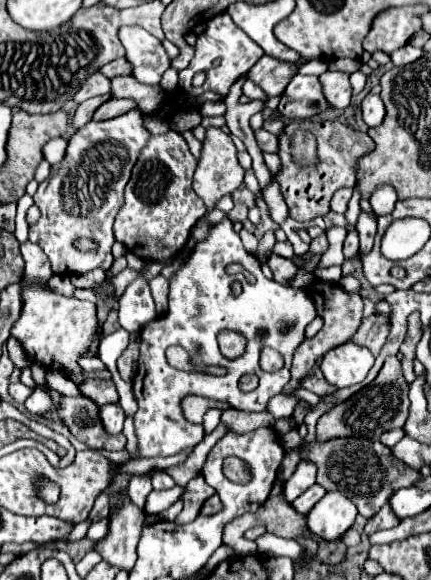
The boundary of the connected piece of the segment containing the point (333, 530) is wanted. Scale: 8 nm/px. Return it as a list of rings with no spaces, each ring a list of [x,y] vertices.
[[[327,492],[317,506],[307,514],[307,526],[313,534],[325,540],[337,540],[351,528],[357,516],[357,506],[345,494]]]

